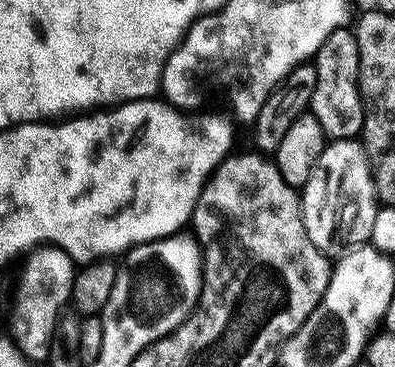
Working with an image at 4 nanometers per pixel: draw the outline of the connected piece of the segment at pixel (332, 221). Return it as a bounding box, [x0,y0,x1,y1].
[301,138,377,257]

